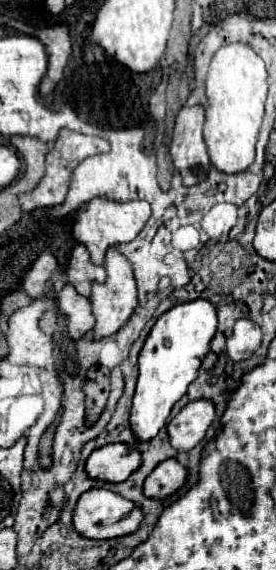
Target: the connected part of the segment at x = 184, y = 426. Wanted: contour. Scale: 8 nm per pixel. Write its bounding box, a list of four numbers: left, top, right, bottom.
[167,399,215,451]

